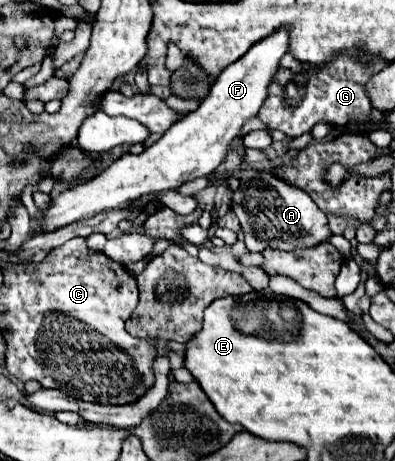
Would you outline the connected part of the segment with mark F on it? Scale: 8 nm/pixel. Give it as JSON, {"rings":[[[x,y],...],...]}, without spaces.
{"rings":[[[280,27],[266,39],[256,41],[240,61],[234,61],[218,75],[202,105],[176,121],[154,145],[146,147],[140,155],[124,153],[90,181],[78,183],[52,199],[50,207],[38,213],[40,229],[44,233],[56,231],[68,223],[80,221],[82,217],[90,219],[104,209],[124,207],[140,195],[178,189],[186,181],[210,175],[224,161],[230,143],[240,137],[242,125],[260,111],[264,95],[268,95],[268,83],[272,83],[272,75],[276,75],[276,67],[280,57],[288,51],[288,43],[288,27]]]}

